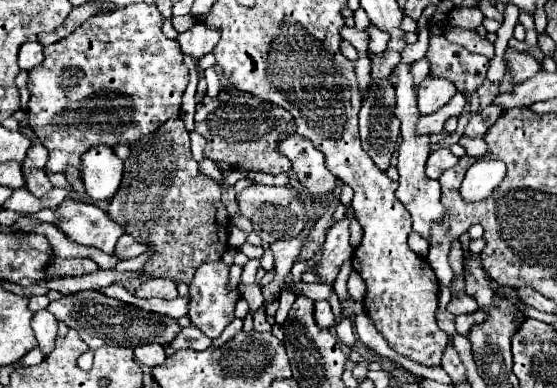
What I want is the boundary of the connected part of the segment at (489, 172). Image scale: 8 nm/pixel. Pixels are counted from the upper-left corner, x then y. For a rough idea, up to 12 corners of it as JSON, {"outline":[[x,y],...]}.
{"outline":[[476,161],[460,193],[466,201],[488,197],[505,175],[502,161]]}

